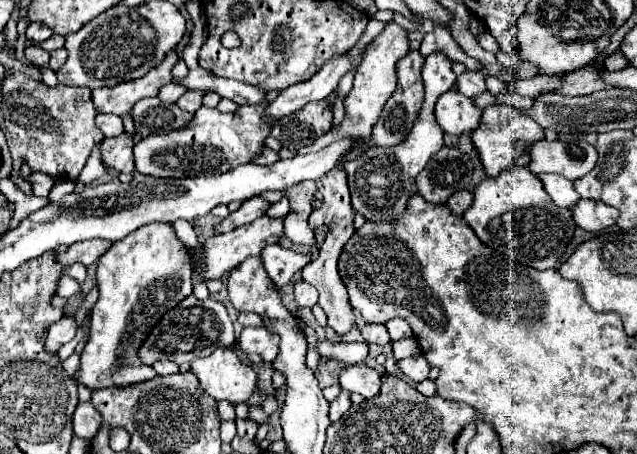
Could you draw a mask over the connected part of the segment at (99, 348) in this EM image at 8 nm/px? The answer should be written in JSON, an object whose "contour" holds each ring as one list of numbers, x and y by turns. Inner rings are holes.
{"contour":[[144,224,130,236,112,244,98,260,100,298,92,310,90,340,80,354,78,380,90,390,130,386,156,376,154,368,140,364,136,352,150,328,176,304,192,294,192,272,186,264,186,246,172,224]]}

